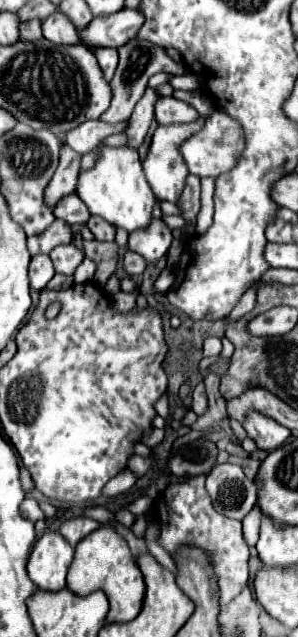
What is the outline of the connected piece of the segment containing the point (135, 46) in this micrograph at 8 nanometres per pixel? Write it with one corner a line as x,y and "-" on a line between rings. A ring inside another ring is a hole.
139,37
131,39
127,45
119,47
119,67
111,79
111,91
113,91
113,97
111,97
111,107
99,117
101,121
105,123
111,123
111,125
117,125
121,121
127,121
133,113
133,107
137,105
137,101
143,97
145,89
147,89
147,79
159,71
169,71
171,67
171,73
189,73
189,67
185,63
177,63
173,61
159,45
153,45
149,41
143,41

